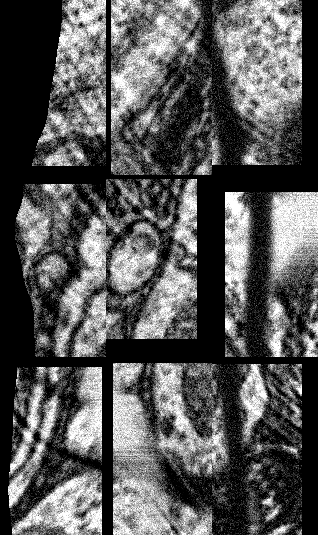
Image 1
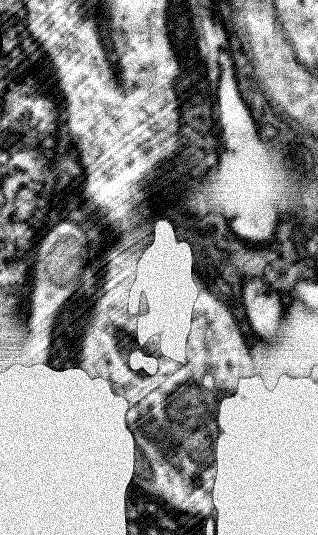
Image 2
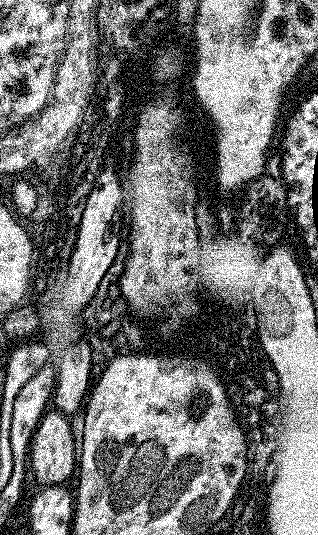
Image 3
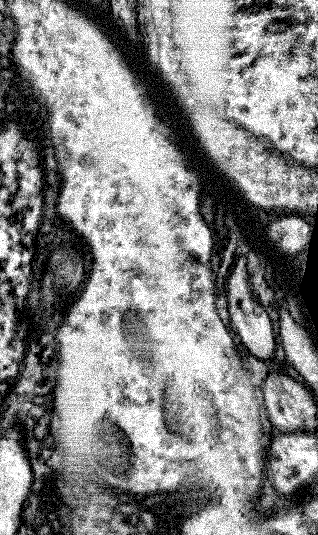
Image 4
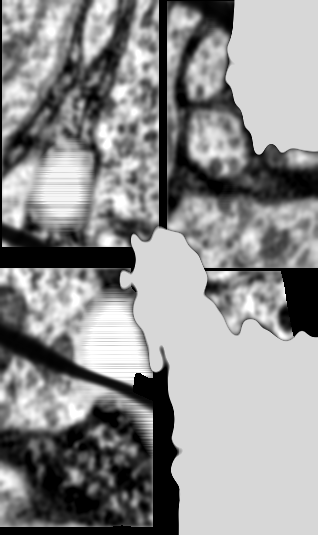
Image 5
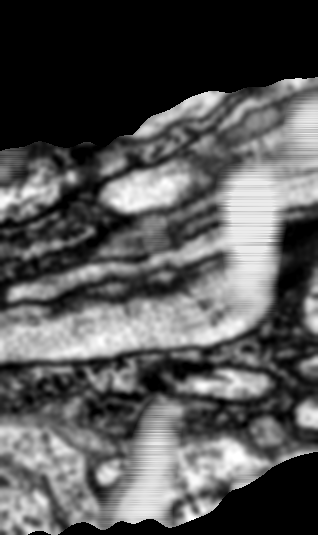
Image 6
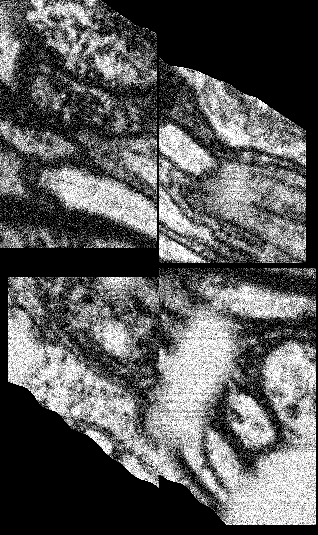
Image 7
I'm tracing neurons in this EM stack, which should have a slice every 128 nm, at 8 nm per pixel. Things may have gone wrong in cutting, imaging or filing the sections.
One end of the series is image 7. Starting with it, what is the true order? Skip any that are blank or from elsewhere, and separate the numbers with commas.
7, 6, 3, 2, 4, 1, 5

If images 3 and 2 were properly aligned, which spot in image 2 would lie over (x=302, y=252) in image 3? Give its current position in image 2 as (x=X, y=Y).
(x=39, y=210)

